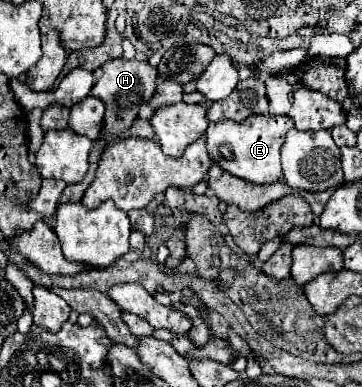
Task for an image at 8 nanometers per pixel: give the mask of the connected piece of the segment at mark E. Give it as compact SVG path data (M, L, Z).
M253 114L243 122L211 122L207 136L207 152L215 164L219 164L229 174L247 180L251 184L273 184L279 182L281 176L281 144L285 142L285 134L293 128L293 120L289 116L273 116L273 114Z

